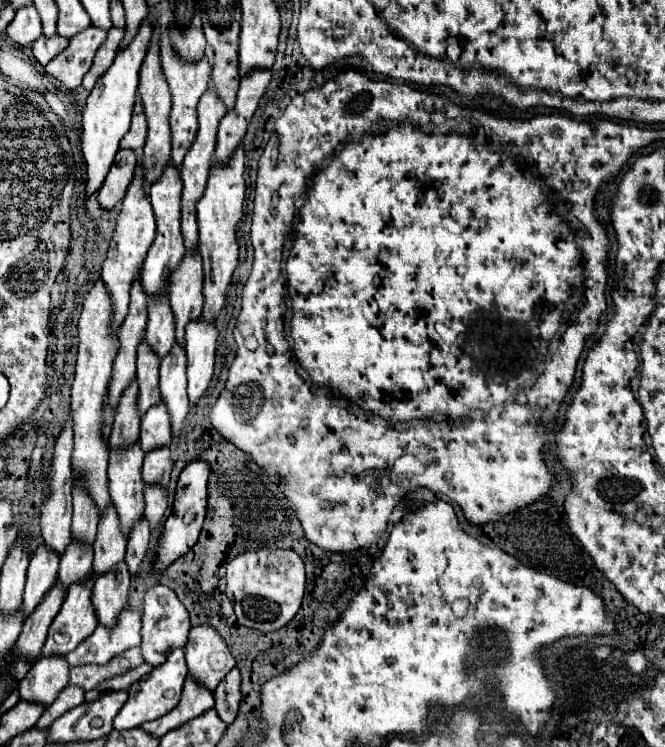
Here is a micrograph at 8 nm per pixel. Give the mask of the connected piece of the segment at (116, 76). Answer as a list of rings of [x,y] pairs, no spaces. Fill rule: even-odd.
[[[149,19],[143,21],[139,33],[133,37],[133,41],[121,49],[113,61],[113,65],[97,79],[97,85],[87,97],[87,105],[83,109],[83,135],[81,135],[81,151],[87,163],[87,193],[95,193],[109,167],[115,161],[115,153],[119,151],[119,141],[129,129],[131,123],[131,113],[133,113],[133,103],[137,95],[137,85],[139,85],[139,69],[143,65],[143,59],[147,55],[147,47],[151,41],[151,23]]]

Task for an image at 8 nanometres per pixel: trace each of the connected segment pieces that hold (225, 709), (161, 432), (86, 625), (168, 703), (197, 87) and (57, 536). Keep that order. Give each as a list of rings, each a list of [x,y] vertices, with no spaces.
[[[235,667],[223,677],[219,687],[213,691],[215,711],[219,713],[221,721],[225,721],[227,725],[233,723],[233,719],[237,717],[237,711],[239,711],[239,699],[241,699],[239,685],[241,685],[241,675],[239,675],[239,669]]]
[[[163,403],[155,405],[155,409],[149,409],[149,413],[145,413],[145,417],[141,419],[139,445],[145,453],[171,445],[169,413]]]
[[[93,579],[67,589],[61,611],[49,627],[49,635],[43,645],[43,657],[51,657],[53,653],[67,655],[95,631],[97,617],[91,607],[91,585]]]
[[[179,647],[175,651],[169,653],[167,661],[159,667],[155,667],[149,677],[137,681],[131,689],[129,689],[129,699],[127,703],[123,705],[123,709],[119,711],[119,715],[115,717],[113,721],[113,729],[119,729],[119,731],[125,731],[125,729],[135,729],[139,727],[141,723],[147,723],[147,721],[153,721],[153,719],[159,719],[163,717],[165,713],[169,713],[177,703],[179,703],[179,697],[181,697],[181,689],[183,689],[183,683],[185,683],[185,677],[187,677],[187,665],[185,665],[185,649]]]
[[[167,33],[161,35],[161,65],[163,65],[163,73],[165,79],[169,83],[171,95],[173,95],[173,109],[171,109],[171,133],[173,133],[173,155],[171,161],[175,165],[175,169],[181,169],[183,157],[189,151],[189,147],[193,145],[195,137],[197,137],[197,103],[201,99],[201,95],[209,89],[209,77],[211,77],[211,65],[207,63],[207,59],[195,61],[195,63],[185,63],[179,57],[175,57]]]
[[[71,417],[65,421],[65,427],[61,431],[61,437],[55,443],[55,455],[51,463],[51,497],[45,501],[41,511],[41,535],[45,539],[47,549],[55,551],[57,555],[63,555],[67,545],[71,543],[71,491],[73,491],[73,475],[71,475],[71,449],[73,449],[73,429],[71,429]]]

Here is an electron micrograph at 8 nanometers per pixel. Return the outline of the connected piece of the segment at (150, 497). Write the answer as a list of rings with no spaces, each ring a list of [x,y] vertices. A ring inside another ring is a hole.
[[[151,485],[145,487],[145,513],[143,519],[149,521],[149,527],[155,529],[167,509],[167,489],[159,487],[159,485]]]

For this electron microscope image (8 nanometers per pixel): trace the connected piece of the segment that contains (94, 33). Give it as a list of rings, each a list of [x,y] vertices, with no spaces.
[[[91,25],[89,29],[71,37],[67,49],[63,49],[53,61],[49,61],[49,65],[45,65],[45,71],[57,77],[65,87],[77,89],[81,85],[83,75],[93,63],[95,51],[105,41],[105,37],[105,29],[97,29],[95,25]]]

